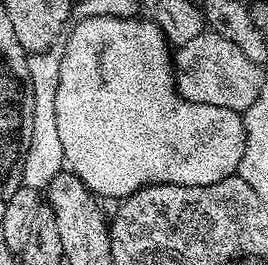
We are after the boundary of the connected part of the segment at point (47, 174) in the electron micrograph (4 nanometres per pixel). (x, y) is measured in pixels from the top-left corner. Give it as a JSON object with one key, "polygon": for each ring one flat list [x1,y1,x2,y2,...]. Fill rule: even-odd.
{"polygon":[[59,51,33,52,28,56,30,86,34,94,34,114,30,142,24,150,24,165,20,171,20,178,25,188,47,189,48,183,55,178,57,173,65,171,66,168,62,141,58,138,58,118,54,115,54,97,58,94,59,69]]}

